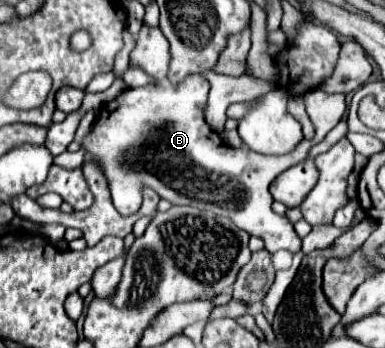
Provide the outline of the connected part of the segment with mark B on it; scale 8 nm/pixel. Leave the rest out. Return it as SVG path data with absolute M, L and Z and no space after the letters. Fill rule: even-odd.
M141 27L137 47L131 51L130 65L137 65L155 79L145 87L125 89L115 101L107 103L97 113L93 129L83 137L81 147L103 169L113 205L121 215L133 215L141 207L143 189L153 189L161 199L173 205L193 205L197 209L209 209L221 217L229 217L237 227L249 235L257 235L265 241L265 249L275 253L287 249L291 253L301 251L301 237L295 233L287 217L273 213L273 197L269 192L271 181L295 163L307 159L313 145L341 121L345 113L345 95L329 95L313 89L305 93L305 105L311 113L315 129L313 139L303 139L291 153L263 155L247 147L227 147L217 133L205 123L205 105L209 95L209 83L203 75L187 75L183 81L169 81L169 41L159 27Z

